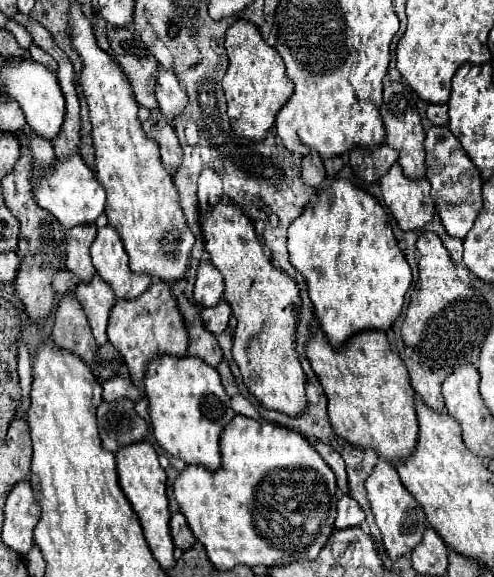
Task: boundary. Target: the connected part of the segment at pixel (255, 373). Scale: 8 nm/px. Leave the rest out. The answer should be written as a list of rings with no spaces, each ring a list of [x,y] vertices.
[[[219,201],[203,213],[201,227],[211,263],[221,271],[225,281],[223,299],[231,305],[231,311],[237,317],[233,359],[239,365],[245,387],[265,409],[277,409],[289,417],[305,413],[307,379],[295,353],[295,305],[301,301],[297,283],[285,271],[271,265],[271,259],[263,253],[253,223],[235,205]]]

